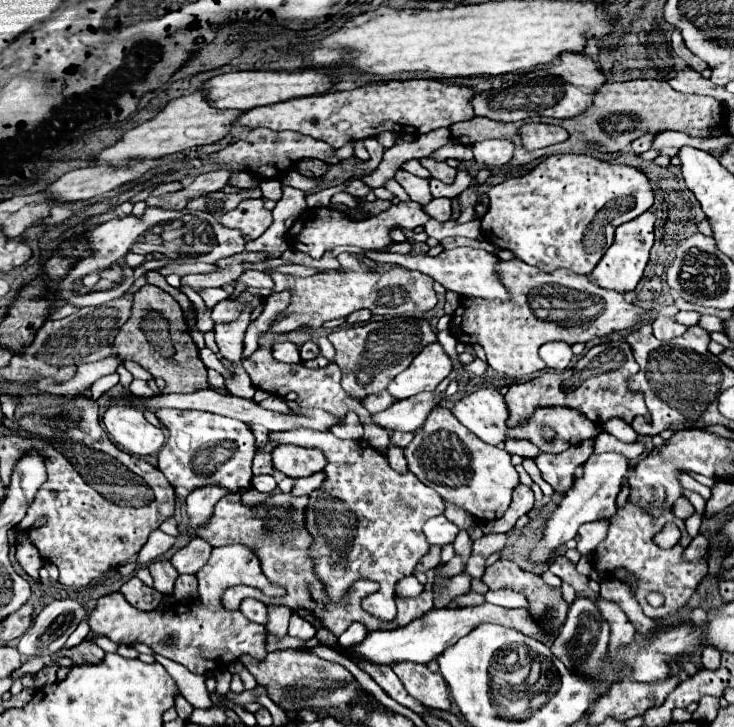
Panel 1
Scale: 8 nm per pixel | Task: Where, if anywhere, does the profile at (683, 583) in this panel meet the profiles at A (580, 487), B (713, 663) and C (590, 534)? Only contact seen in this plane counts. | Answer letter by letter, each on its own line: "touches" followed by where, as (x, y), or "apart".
A: touches (615, 513)
B: apart
C: touches (605, 537)

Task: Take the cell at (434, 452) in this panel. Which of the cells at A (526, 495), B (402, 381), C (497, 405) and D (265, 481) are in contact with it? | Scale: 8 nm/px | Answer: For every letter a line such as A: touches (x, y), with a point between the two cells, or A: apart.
A: touches (505, 511)
B: apart
C: touches (469, 429)
D: apart

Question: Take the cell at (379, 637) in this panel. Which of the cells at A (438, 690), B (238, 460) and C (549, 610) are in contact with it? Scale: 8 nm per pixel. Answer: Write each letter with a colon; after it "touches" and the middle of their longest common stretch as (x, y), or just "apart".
A: touches (410, 661)
B: apart
C: touches (533, 617)

